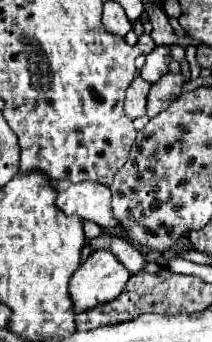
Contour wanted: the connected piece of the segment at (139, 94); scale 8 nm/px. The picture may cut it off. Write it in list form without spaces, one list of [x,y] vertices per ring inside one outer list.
[[[136,77],[132,81],[132,85],[126,91],[126,103],[124,103],[124,111],[130,119],[142,117],[146,115],[146,95],[148,95],[150,83],[146,83],[142,77]]]

